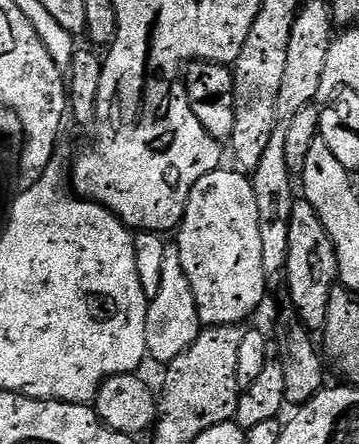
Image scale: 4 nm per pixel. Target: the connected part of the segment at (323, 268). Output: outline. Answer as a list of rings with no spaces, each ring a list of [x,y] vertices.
[[[296,200],[289,220],[289,256],[287,257],[287,290],[291,293],[289,305],[295,309],[299,321],[312,332],[322,331],[325,316],[329,316],[329,296],[337,284],[339,261],[333,248],[333,240],[321,224],[313,204]]]

